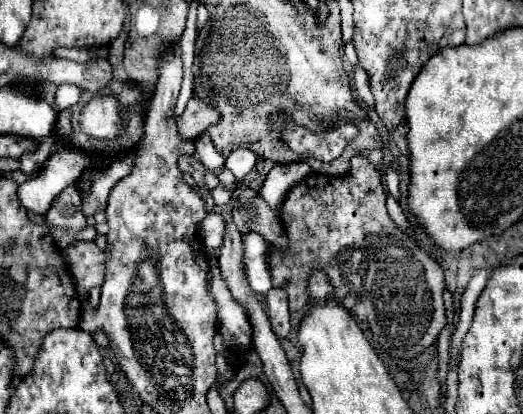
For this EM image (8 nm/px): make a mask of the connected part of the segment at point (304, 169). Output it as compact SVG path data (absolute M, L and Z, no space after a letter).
M293 162L293 164L275 164L261 190L259 196L271 206L271 210L275 212L275 216L279 218L279 208L281 202L285 202L285 194L303 178L307 178L311 174L311 166L307 162Z

